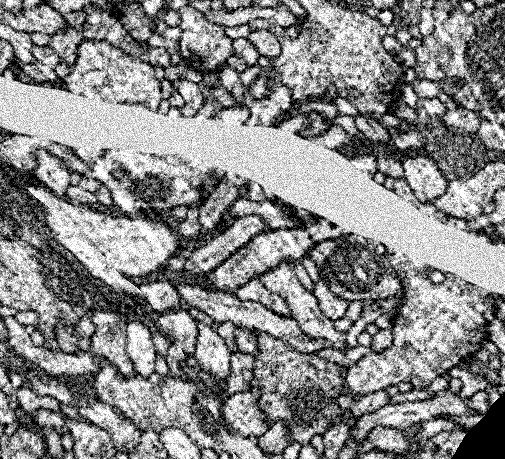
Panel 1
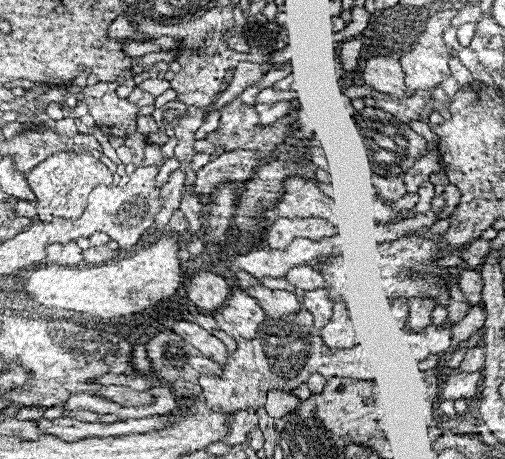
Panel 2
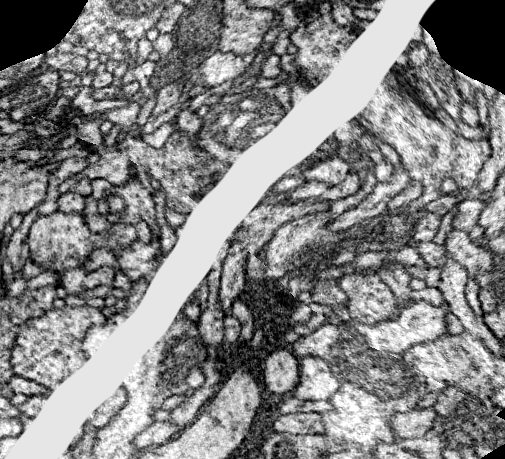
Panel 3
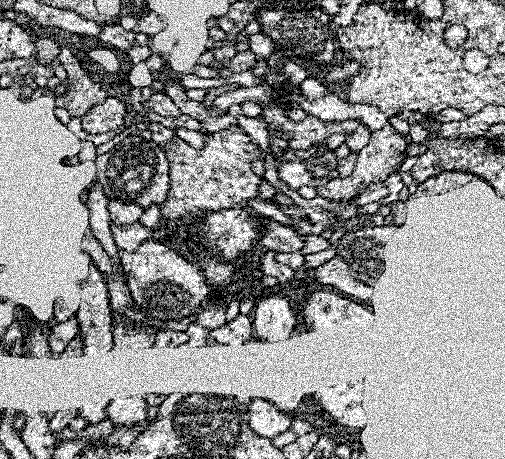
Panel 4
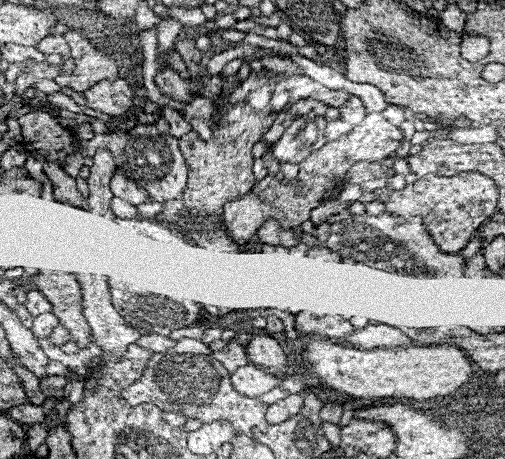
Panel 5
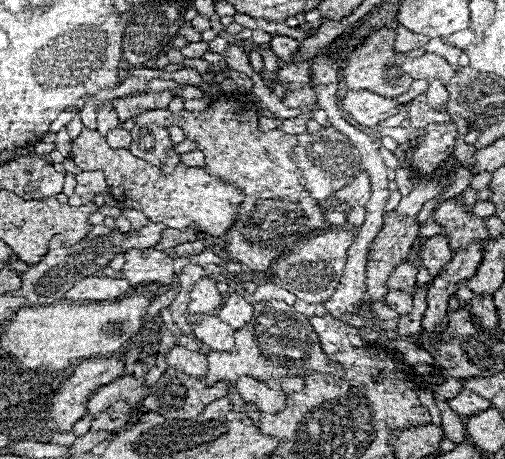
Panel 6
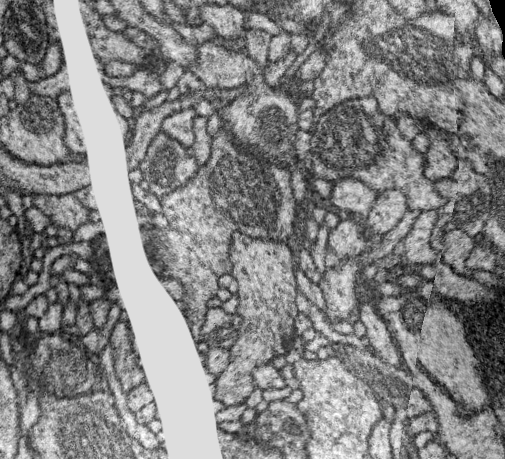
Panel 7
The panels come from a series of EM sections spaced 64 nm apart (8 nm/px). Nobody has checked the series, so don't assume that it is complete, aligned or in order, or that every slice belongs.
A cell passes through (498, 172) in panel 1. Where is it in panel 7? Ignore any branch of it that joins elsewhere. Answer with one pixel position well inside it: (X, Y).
(33, 133)

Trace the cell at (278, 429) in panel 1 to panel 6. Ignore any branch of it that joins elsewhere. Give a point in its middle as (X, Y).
(392, 248)

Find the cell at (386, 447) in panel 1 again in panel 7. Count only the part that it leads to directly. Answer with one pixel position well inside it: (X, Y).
(227, 20)

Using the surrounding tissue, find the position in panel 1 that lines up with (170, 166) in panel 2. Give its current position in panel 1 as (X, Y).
(214, 175)

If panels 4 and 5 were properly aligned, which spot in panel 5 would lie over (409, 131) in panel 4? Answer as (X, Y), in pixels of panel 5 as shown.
(410, 125)

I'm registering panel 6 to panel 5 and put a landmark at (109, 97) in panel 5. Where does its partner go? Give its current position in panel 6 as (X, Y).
(362, 104)

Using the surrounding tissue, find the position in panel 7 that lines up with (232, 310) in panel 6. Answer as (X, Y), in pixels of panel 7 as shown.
(351, 197)

